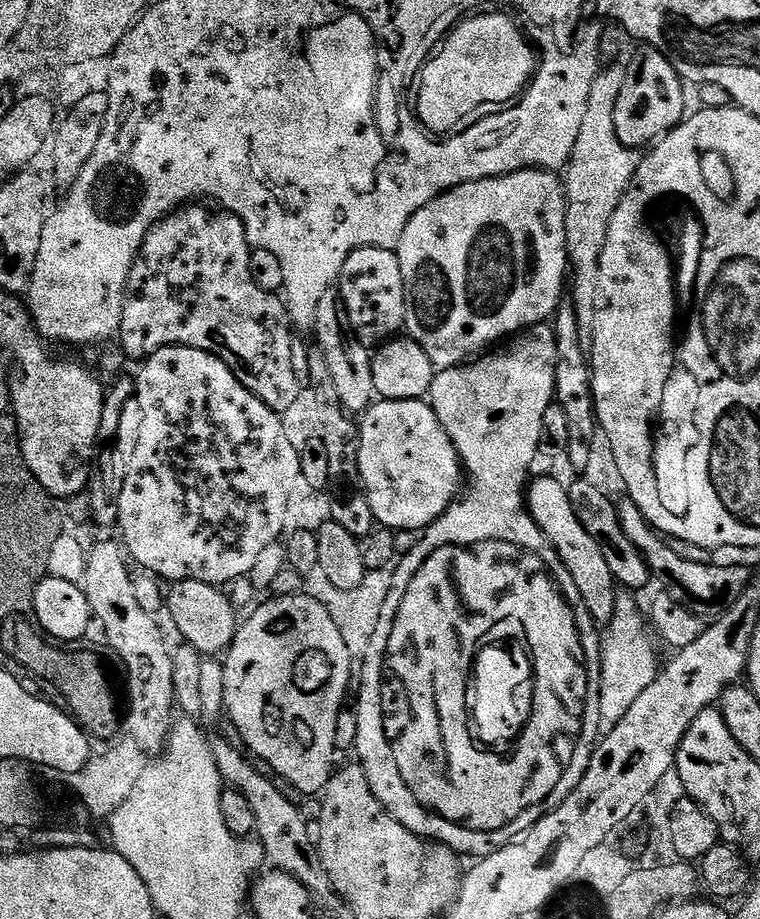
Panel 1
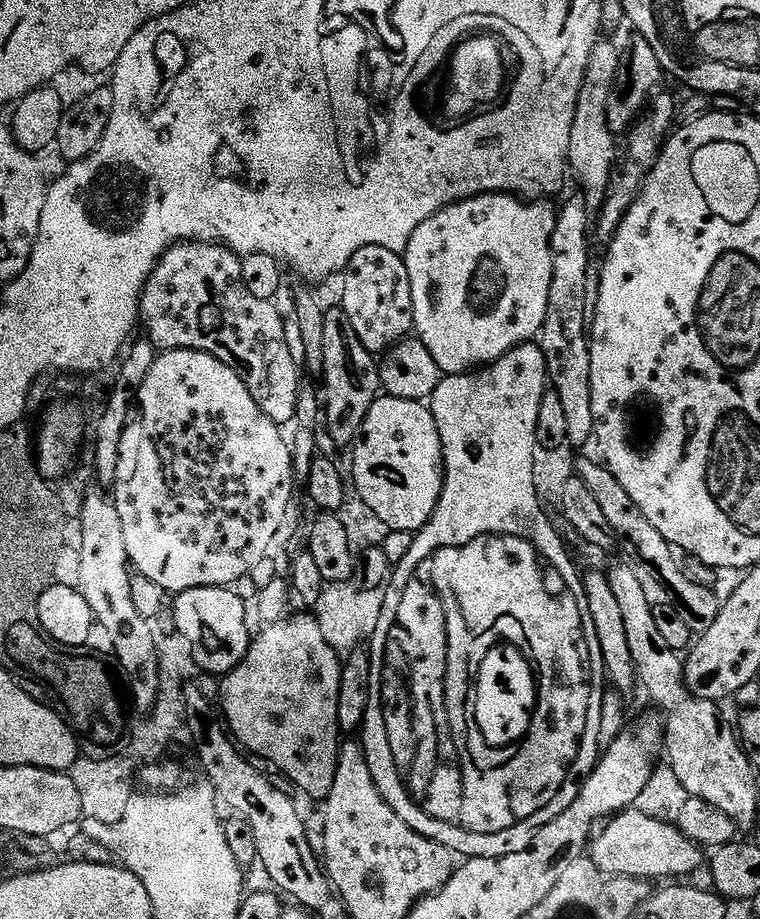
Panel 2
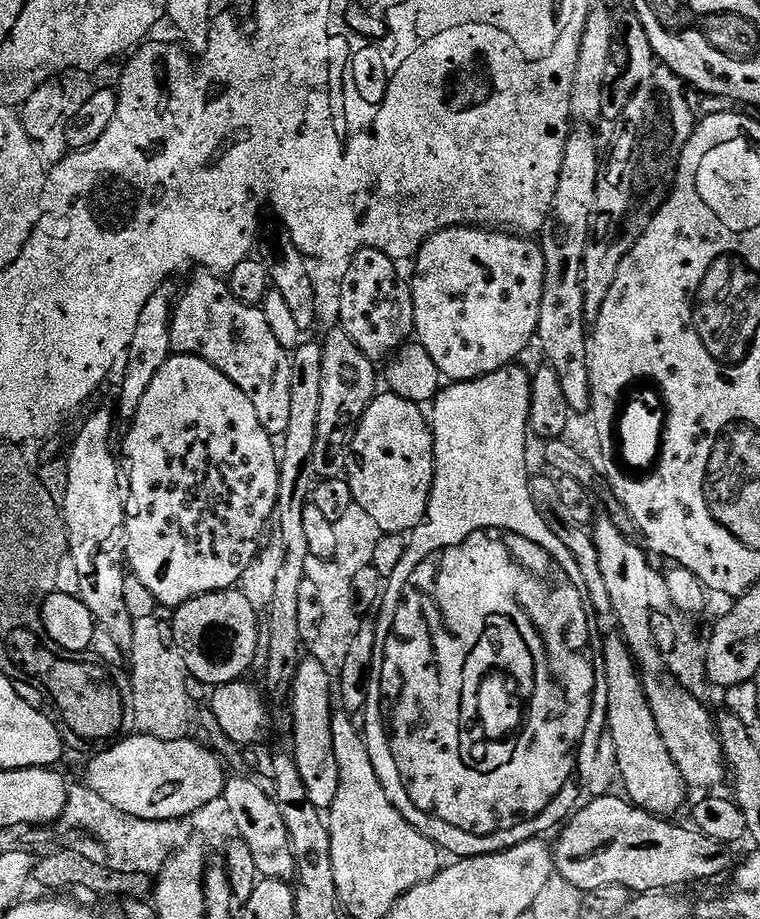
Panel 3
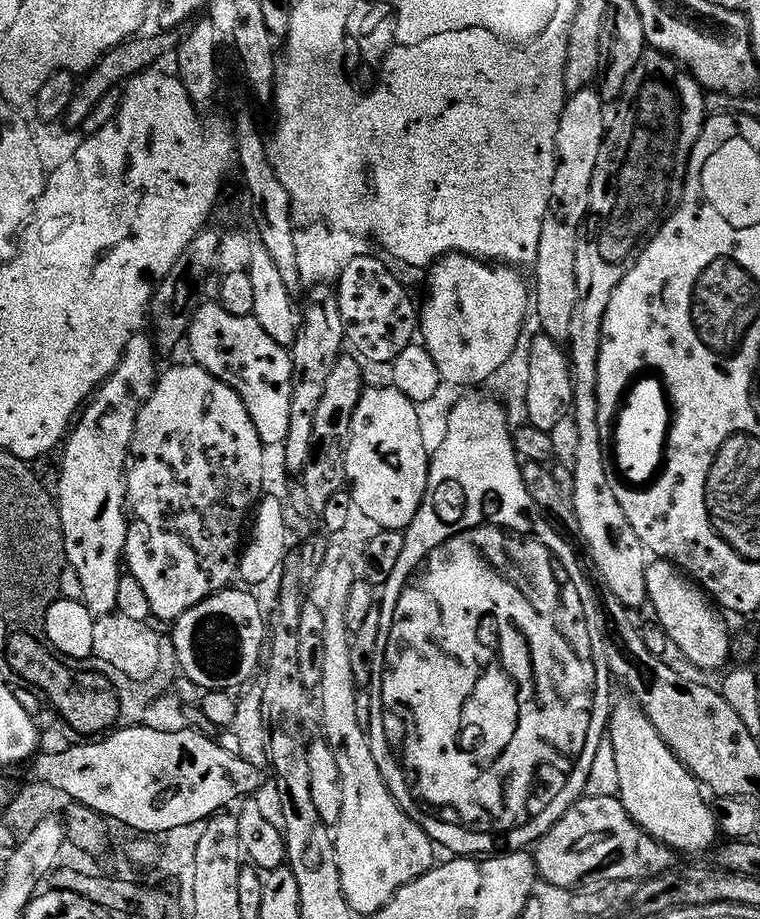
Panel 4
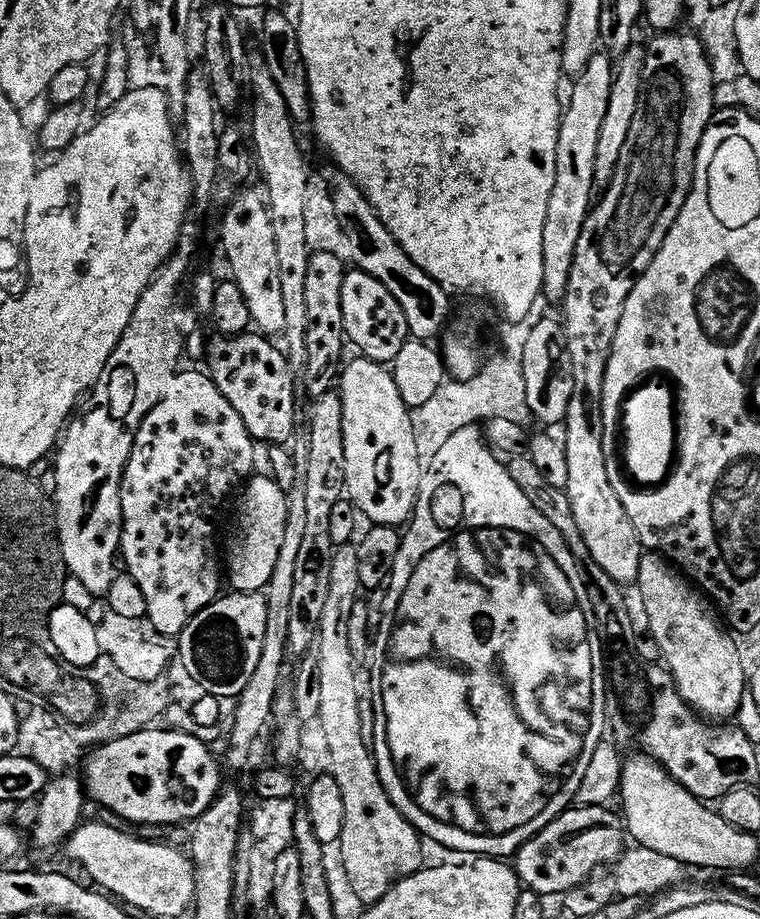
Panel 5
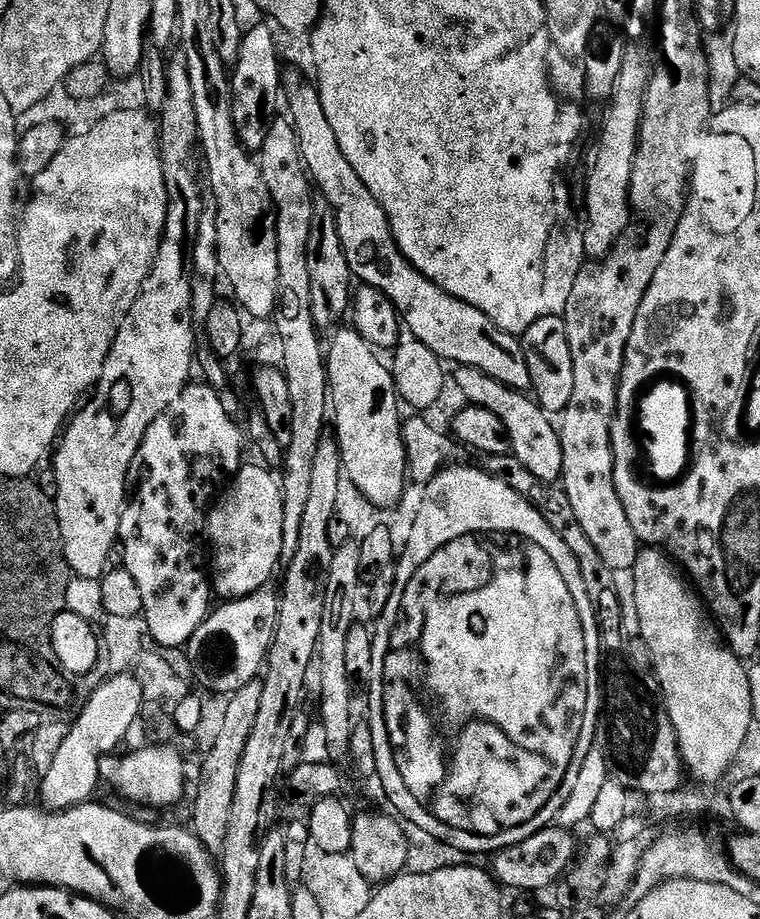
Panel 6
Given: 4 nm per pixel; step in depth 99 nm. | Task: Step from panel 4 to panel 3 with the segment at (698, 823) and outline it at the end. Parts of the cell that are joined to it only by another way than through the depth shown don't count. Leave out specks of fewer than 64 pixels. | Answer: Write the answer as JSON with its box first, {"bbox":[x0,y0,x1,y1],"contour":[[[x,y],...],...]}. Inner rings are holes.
{"bbox":[602,634,686,818],"contour":[[[608,634],[603,637],[604,672],[602,668],[602,692],[608,695],[608,712],[606,708],[606,730],[614,736],[617,762],[619,764],[619,779],[624,780],[627,799],[640,808],[663,818],[675,817],[674,814],[684,804],[686,785],[674,758],[670,758],[670,750],[666,750],[666,742],[662,742],[662,734],[658,730],[658,722],[654,722],[654,714],[650,710],[650,702],[646,698],[644,682],[640,675],[640,666],[632,656],[628,643],[619,634]]]}

